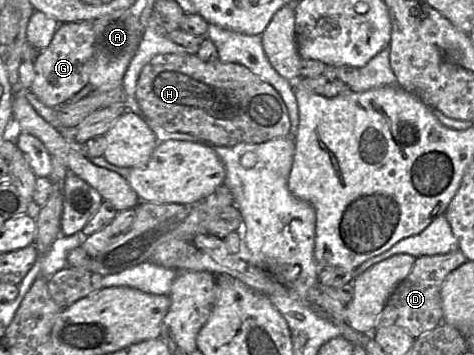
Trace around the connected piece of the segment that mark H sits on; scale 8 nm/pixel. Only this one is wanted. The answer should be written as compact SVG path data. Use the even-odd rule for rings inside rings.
M160 54L142 68L135 97L144 114L164 129L192 134L201 140L198 142L210 146L263 143L291 134L288 109L280 94L272 85L237 63L204 62L196 54Z

